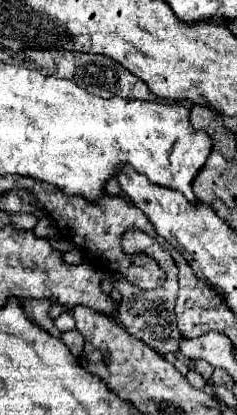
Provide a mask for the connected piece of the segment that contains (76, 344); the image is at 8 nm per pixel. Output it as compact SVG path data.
M77 330L63 332L63 334L61 334L61 340L67 344L67 348L71 350L73 356L79 356L79 354L83 352L83 344L85 344L85 340L83 340L81 332L77 332Z

